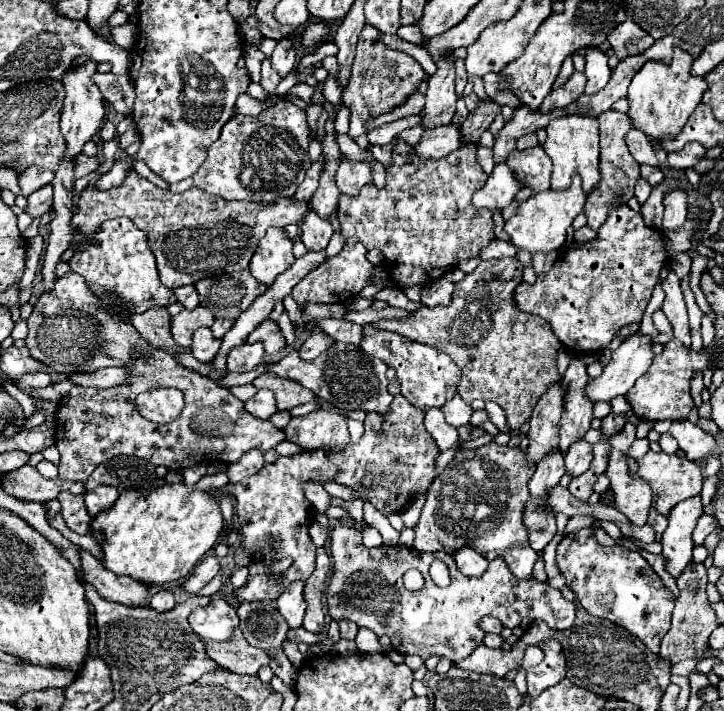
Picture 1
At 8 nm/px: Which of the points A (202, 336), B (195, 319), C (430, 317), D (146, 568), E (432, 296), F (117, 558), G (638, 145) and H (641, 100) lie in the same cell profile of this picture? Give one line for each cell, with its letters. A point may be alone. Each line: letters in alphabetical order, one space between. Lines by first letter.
A
B
C
D F
E
G
H

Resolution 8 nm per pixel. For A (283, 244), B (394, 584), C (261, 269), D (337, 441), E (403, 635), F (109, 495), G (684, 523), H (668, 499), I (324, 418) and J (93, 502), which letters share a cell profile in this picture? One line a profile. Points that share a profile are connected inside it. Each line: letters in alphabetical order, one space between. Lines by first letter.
A C
B E
D I
F J
G
H

